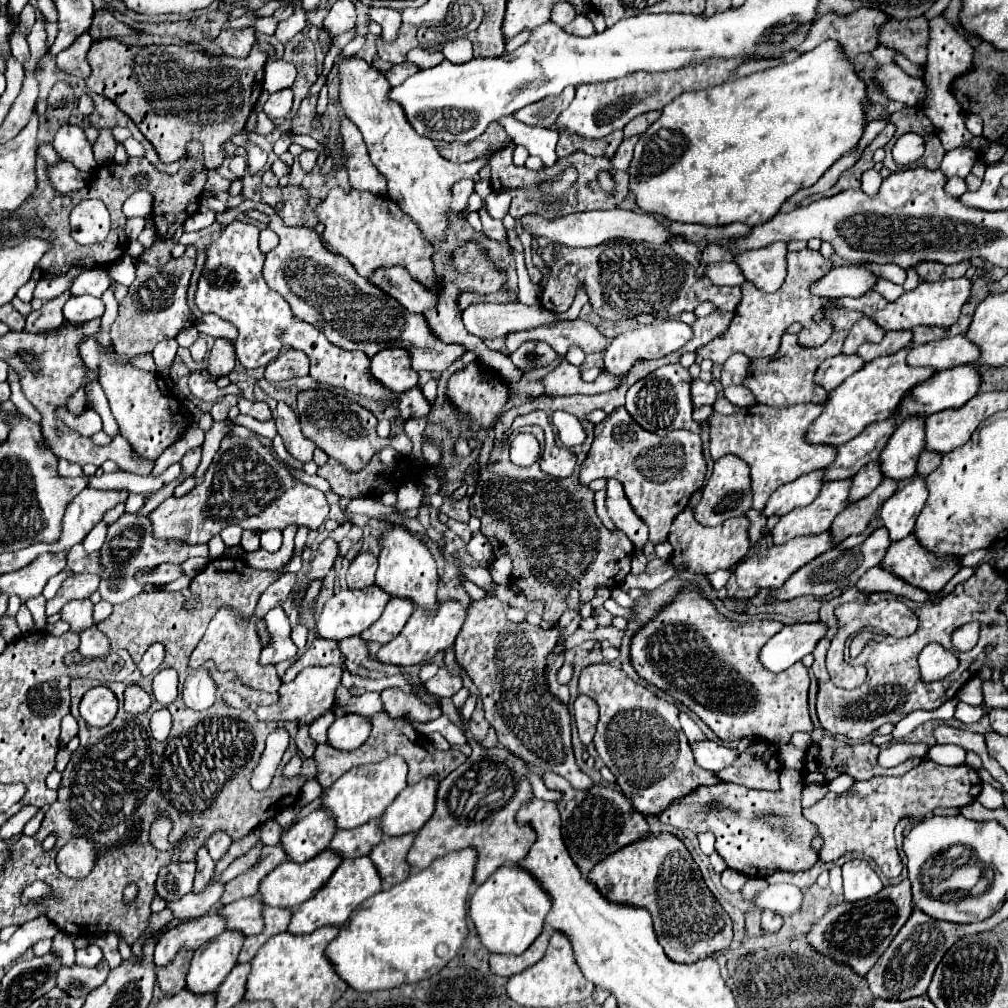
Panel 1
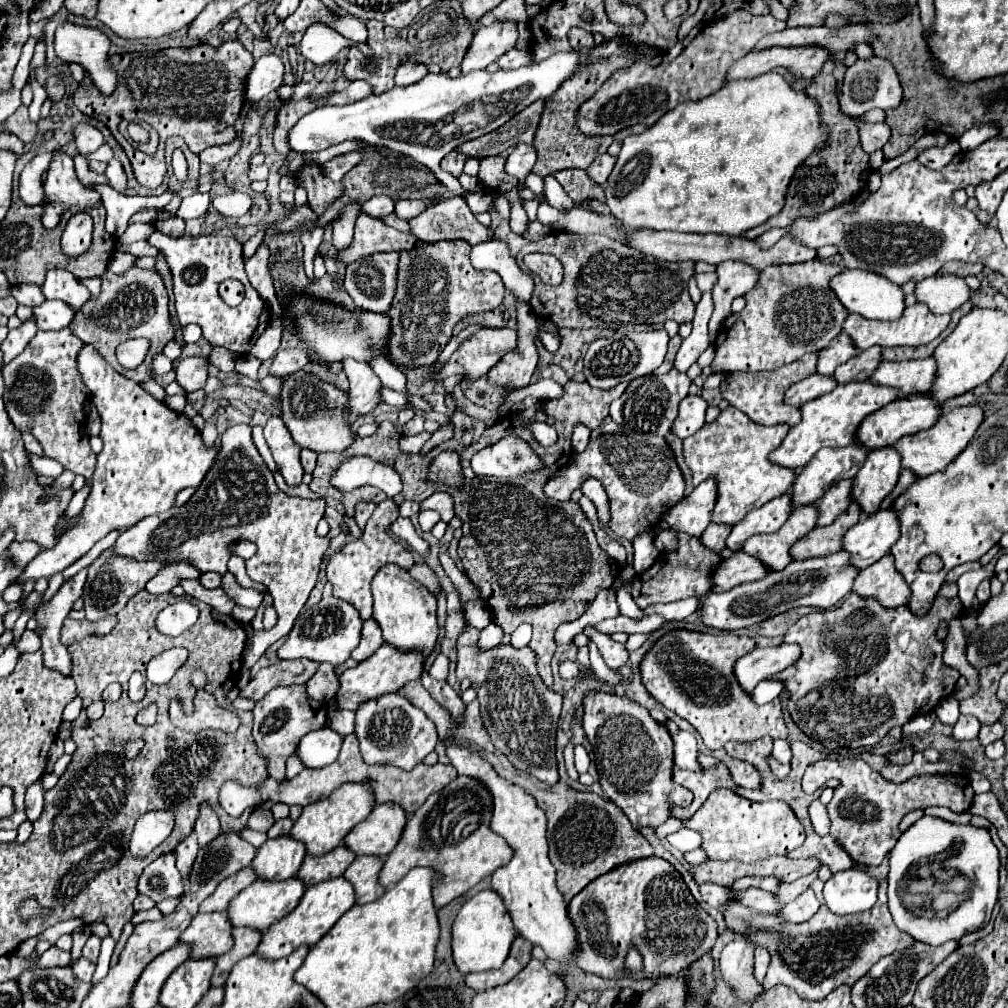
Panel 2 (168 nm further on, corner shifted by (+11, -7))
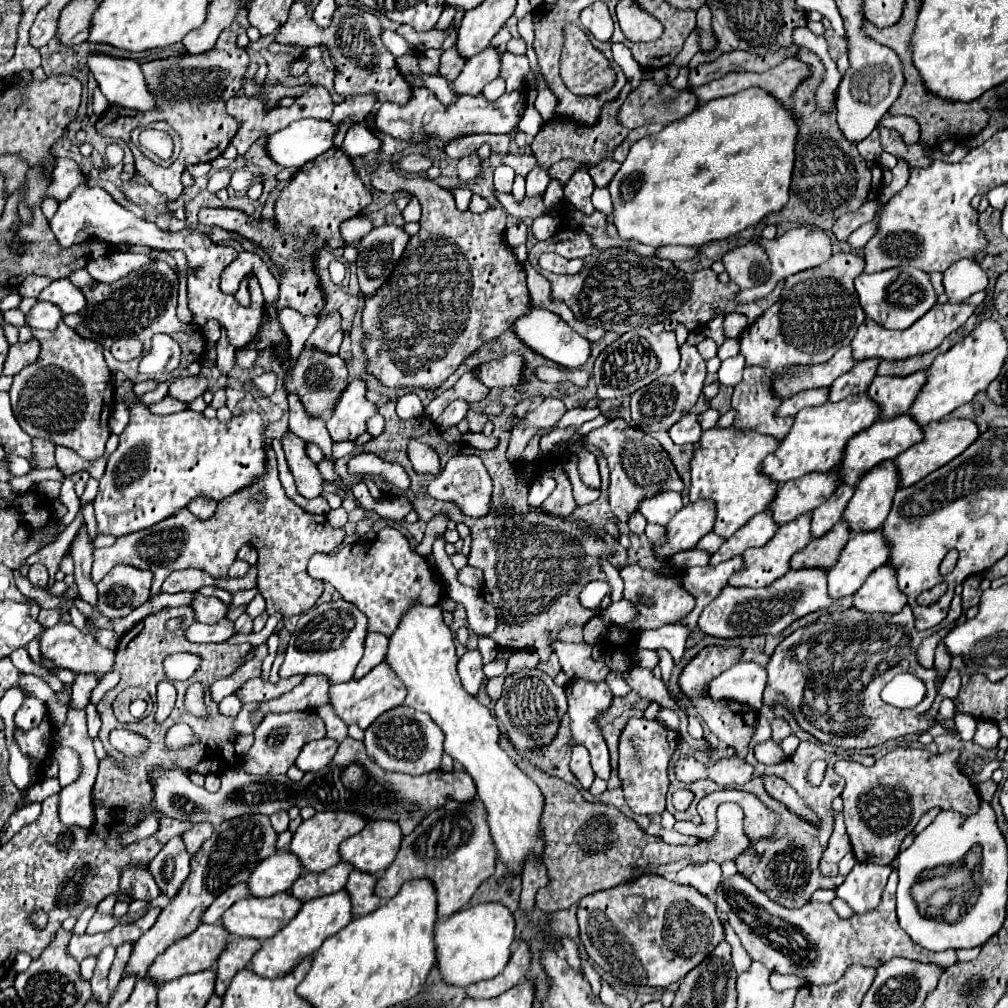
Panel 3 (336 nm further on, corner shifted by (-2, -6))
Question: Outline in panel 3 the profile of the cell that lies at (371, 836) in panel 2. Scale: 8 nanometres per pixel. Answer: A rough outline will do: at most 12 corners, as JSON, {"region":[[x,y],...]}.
{"region":[[369,821],[341,843],[343,863],[379,875],[395,859],[401,829]]}

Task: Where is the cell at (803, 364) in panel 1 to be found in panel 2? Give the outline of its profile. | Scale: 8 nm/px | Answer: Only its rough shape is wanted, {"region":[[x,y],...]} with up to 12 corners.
{"region":[[818,352],[768,372],[726,374],[722,398],[758,424],[790,426],[784,392],[816,372]]}

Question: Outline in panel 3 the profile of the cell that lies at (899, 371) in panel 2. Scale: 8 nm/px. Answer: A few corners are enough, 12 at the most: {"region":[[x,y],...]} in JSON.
{"region":[[925,371],[875,377],[867,395],[883,421],[907,413]]}

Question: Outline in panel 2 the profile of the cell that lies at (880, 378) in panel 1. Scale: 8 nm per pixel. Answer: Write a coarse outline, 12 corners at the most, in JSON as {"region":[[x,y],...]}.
{"region":[[870,380],[802,406],[770,454],[796,470],[820,448],[848,446],[860,422],[898,398]]}

